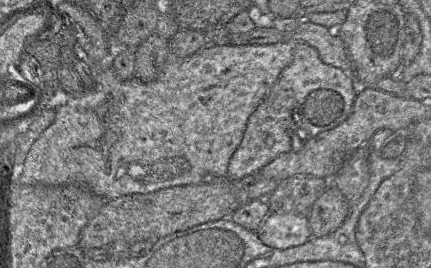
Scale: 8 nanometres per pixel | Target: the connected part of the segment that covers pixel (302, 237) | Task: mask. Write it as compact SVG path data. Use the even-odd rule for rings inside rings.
M270 212L257 229L267 246L284 249L304 244L311 236L308 216Z

